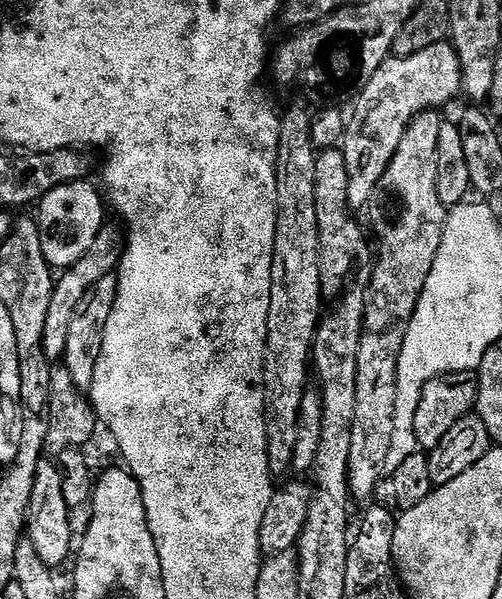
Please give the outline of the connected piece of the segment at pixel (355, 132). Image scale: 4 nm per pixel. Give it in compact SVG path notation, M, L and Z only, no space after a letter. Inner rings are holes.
M443 42L429 46L426 50L412 54L411 57L387 58L372 74L372 82L364 86L358 99L353 101L354 117L349 117L346 134L340 145L344 158L348 162L348 202L351 209L365 209L374 198L374 191L392 158L396 154L396 146L400 146L400 138L404 138L406 128L420 113L427 110L442 110L449 100L454 100L462 92L462 67L453 43Z

